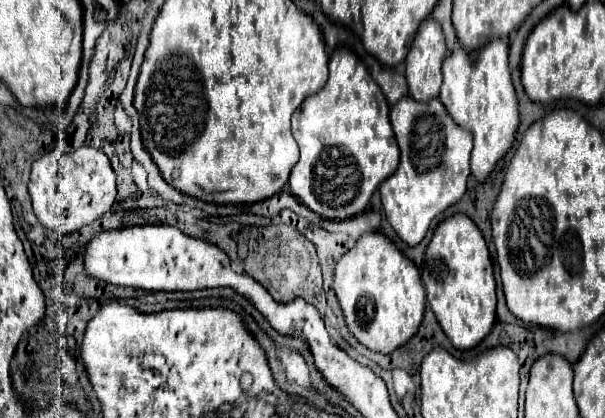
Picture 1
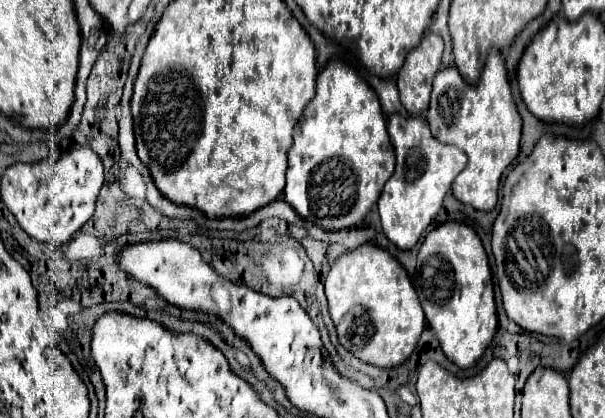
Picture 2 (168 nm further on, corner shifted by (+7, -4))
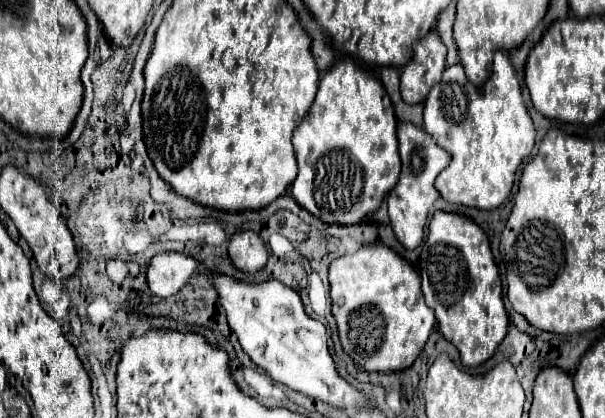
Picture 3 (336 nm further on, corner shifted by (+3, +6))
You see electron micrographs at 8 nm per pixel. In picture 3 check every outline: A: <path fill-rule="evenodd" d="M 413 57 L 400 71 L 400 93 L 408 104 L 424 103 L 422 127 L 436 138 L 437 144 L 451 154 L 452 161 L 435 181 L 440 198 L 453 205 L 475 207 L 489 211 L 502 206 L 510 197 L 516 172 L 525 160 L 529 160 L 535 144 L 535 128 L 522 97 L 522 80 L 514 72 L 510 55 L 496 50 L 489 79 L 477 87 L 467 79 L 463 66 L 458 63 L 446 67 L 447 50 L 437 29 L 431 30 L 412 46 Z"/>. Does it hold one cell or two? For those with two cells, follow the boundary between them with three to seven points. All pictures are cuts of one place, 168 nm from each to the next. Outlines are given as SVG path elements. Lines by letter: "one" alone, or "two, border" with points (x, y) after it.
A: two, border (446, 67), (440, 79), (428, 92), (424, 102)

